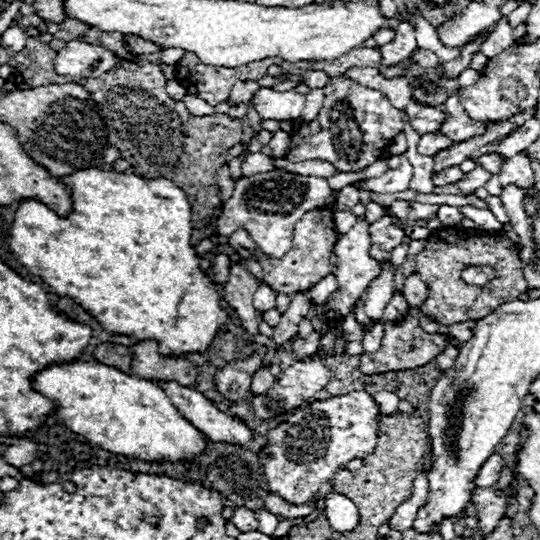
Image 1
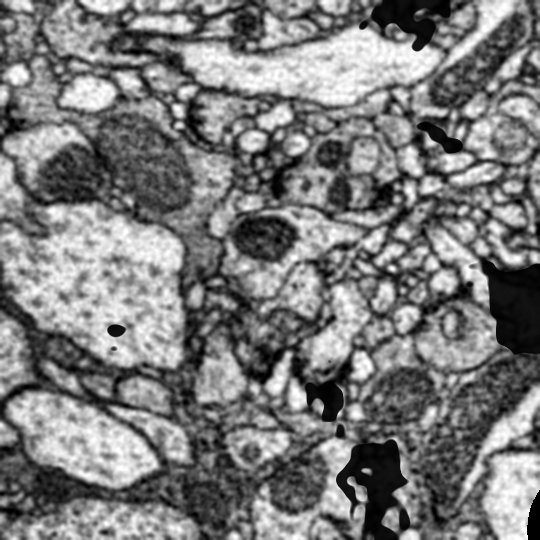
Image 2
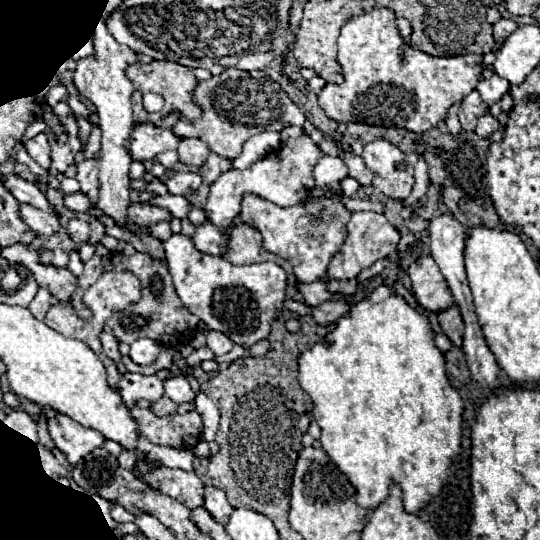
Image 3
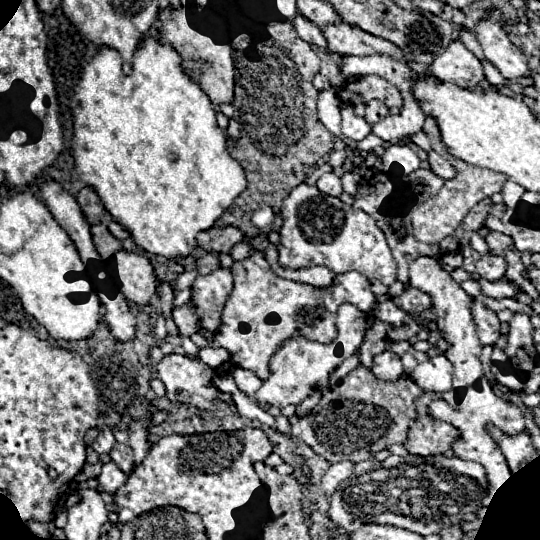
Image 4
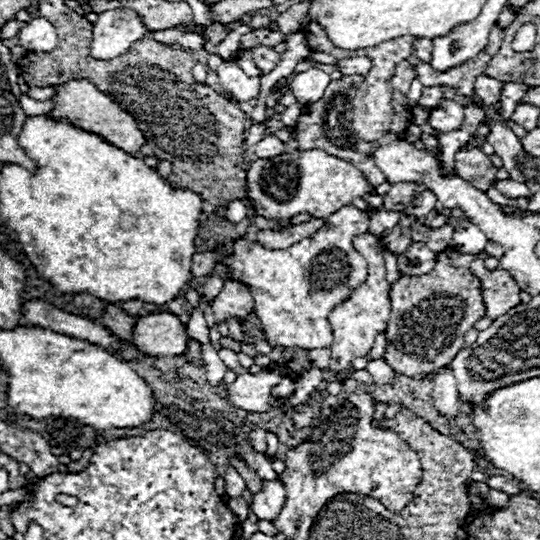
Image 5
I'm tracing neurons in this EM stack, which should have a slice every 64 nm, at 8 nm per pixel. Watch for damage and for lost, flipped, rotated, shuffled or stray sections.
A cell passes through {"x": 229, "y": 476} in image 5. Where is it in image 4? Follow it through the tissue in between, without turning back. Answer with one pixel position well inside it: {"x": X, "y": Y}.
{"x": 105, "y": 442}

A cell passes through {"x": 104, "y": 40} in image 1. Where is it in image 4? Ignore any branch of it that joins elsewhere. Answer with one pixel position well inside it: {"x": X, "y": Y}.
{"x": 305, "y": 30}

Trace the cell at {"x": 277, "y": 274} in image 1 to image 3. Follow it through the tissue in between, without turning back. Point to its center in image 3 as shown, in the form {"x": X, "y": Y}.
{"x": 245, "y": 246}

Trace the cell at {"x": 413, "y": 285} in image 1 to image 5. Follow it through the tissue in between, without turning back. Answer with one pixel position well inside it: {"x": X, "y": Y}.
{"x": 420, "y": 259}

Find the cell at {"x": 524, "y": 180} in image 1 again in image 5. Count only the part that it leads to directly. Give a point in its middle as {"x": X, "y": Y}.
{"x": 539, "y": 143}

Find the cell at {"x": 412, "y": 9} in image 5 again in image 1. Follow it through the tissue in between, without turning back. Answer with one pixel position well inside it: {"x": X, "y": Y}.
{"x": 223, "y": 33}

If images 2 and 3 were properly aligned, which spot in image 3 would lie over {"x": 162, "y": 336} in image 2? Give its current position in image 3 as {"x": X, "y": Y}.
{"x": 377, "y": 309}

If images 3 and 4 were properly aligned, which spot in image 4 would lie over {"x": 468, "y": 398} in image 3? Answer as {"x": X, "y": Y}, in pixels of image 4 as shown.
{"x": 74, "y": 177}

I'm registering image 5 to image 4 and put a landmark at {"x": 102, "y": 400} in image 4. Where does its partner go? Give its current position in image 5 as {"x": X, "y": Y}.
{"x": 213, "y": 457}

